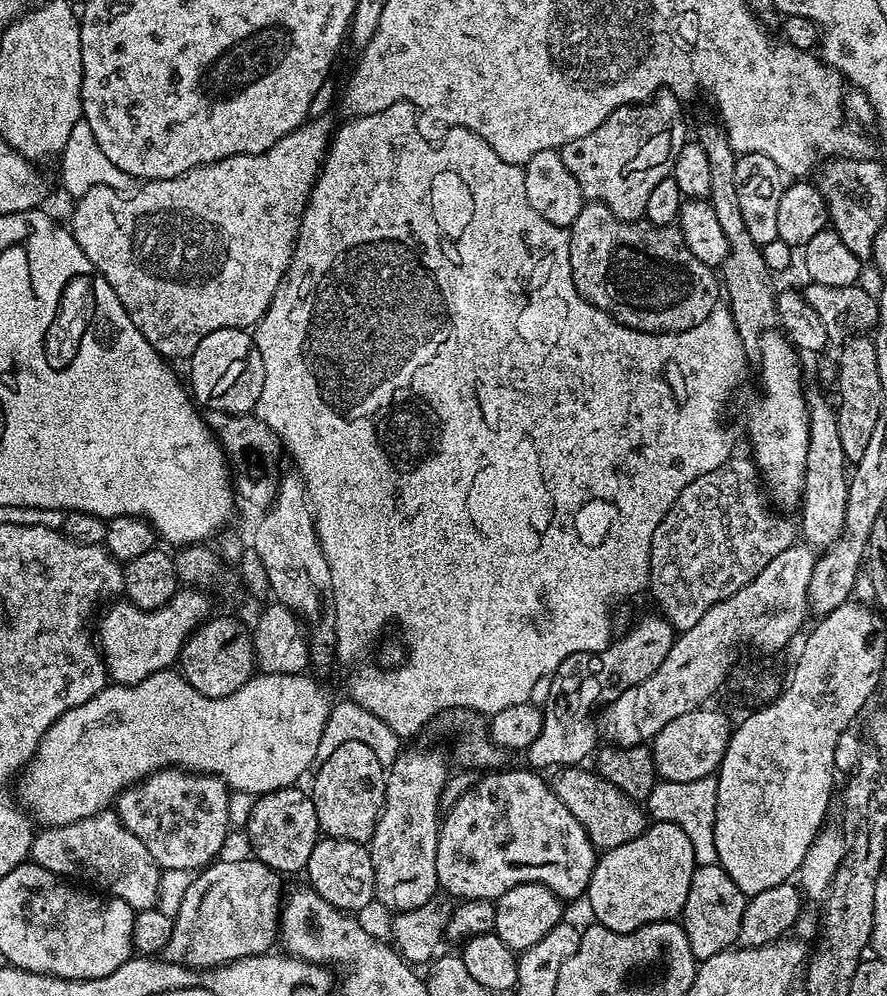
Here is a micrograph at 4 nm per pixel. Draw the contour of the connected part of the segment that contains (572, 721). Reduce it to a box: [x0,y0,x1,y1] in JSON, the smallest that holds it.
[523,656,598,770]

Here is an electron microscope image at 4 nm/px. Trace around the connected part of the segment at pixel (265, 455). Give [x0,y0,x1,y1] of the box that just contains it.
[208,412,282,510]

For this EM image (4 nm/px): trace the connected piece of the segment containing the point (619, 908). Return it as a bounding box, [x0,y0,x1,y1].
[586,822,697,932]

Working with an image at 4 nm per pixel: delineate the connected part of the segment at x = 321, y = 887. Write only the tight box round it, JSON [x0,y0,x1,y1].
[306,836,376,914]

